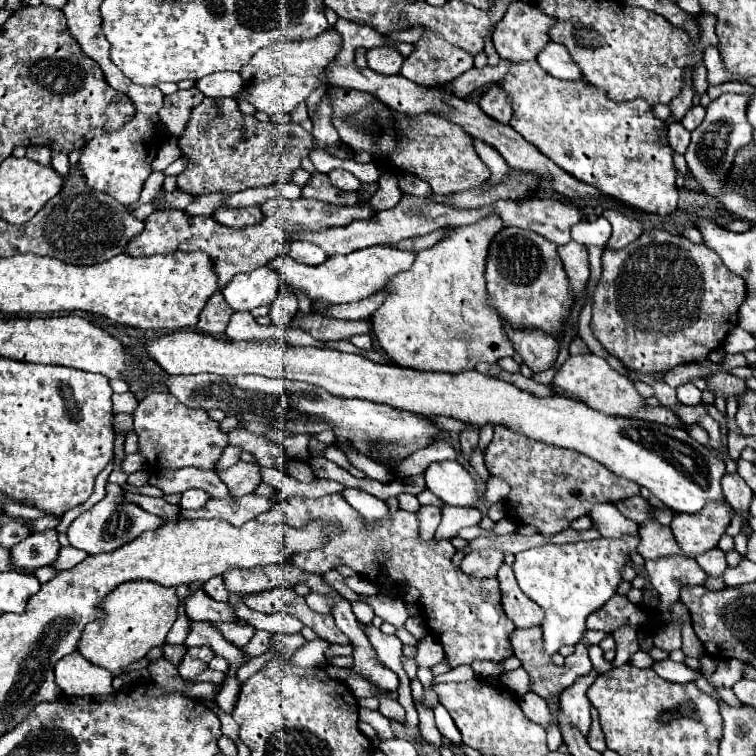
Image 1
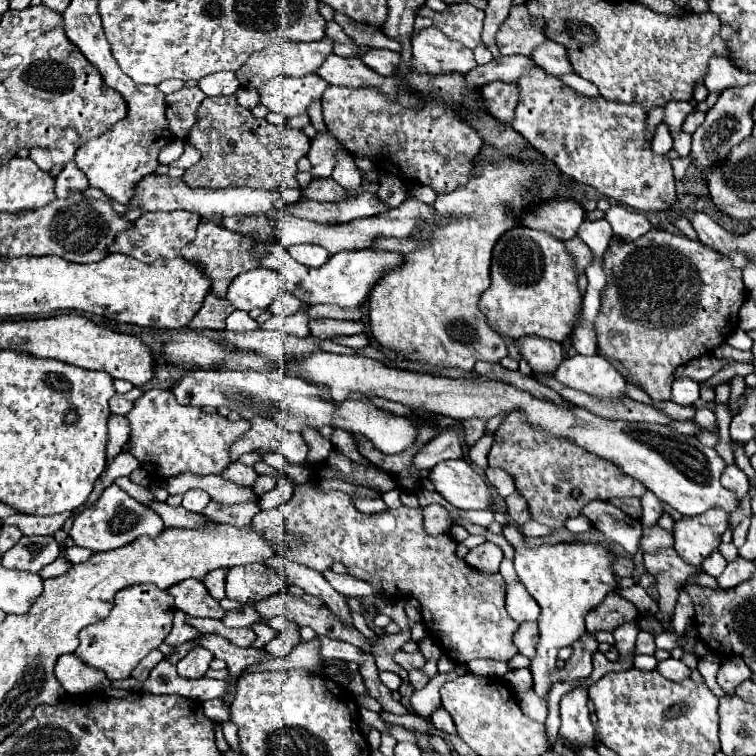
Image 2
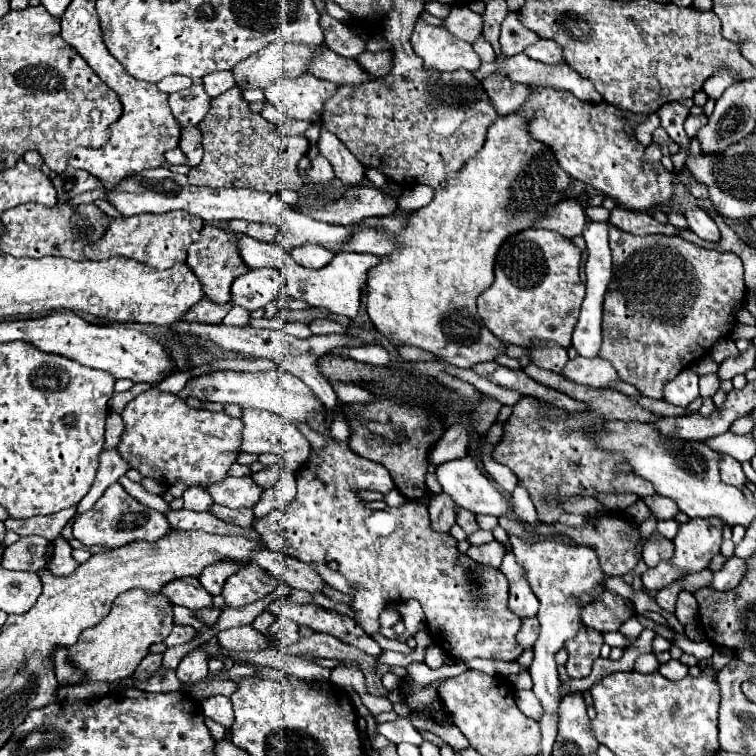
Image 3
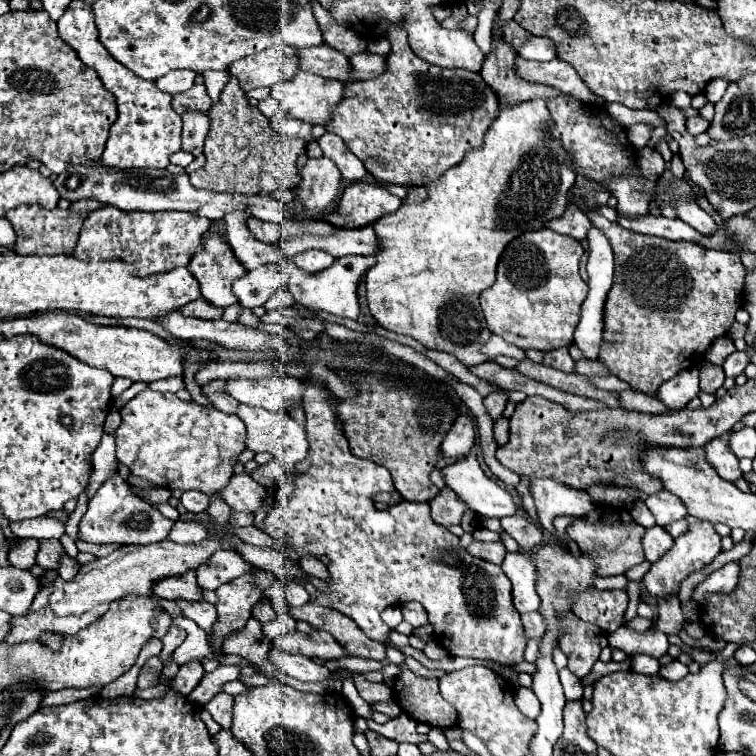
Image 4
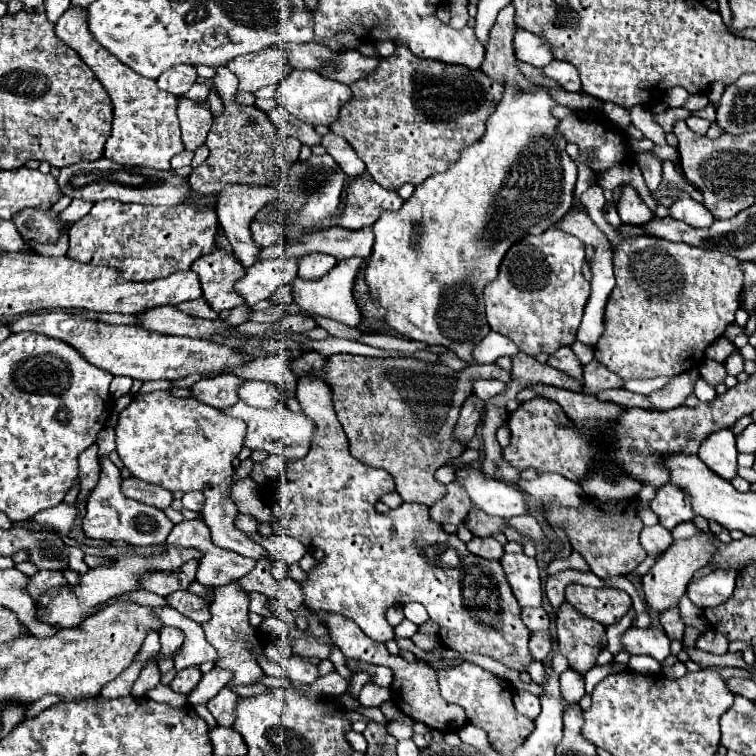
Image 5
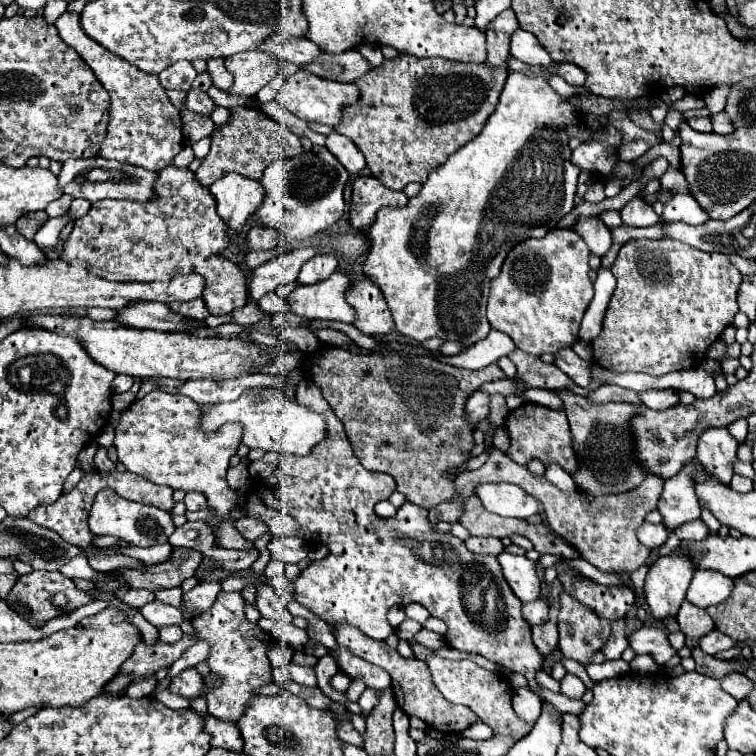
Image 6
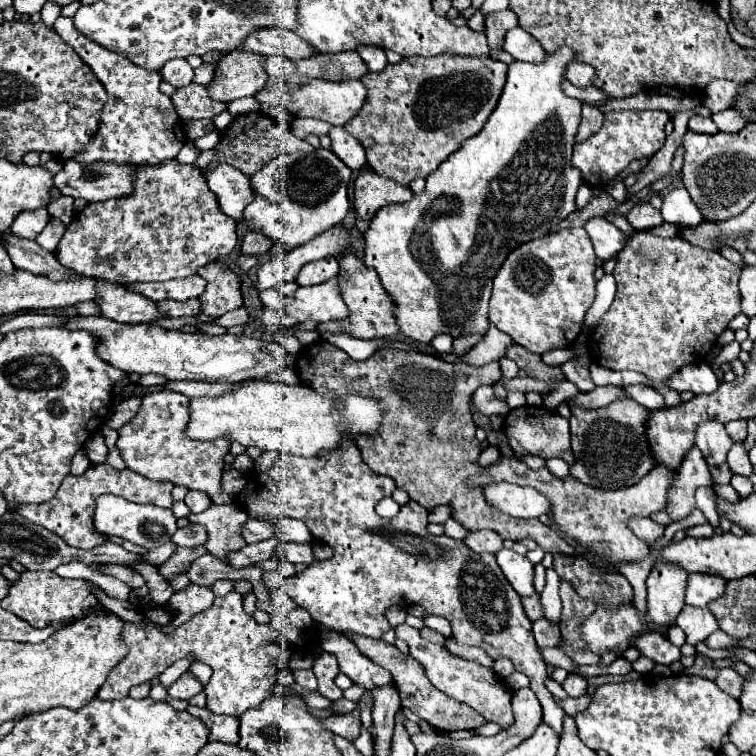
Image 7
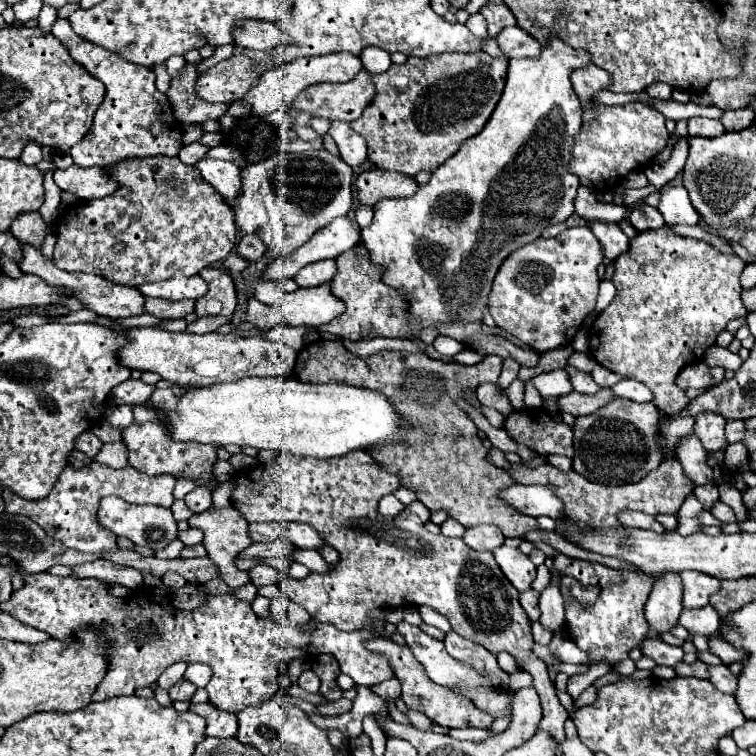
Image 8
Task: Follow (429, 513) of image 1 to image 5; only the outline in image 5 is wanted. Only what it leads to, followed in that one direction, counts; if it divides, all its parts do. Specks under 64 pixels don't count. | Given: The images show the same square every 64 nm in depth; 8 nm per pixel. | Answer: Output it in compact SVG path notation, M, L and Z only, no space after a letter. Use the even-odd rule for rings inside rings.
M450 482L446 486L446 496L442 500L438 500L432 508L430 508L430 518L438 524L456 524L460 526L464 522L464 516L468 514L470 510L470 500L468 500L468 494L464 492L464 488L460 488L460 484L456 482Z

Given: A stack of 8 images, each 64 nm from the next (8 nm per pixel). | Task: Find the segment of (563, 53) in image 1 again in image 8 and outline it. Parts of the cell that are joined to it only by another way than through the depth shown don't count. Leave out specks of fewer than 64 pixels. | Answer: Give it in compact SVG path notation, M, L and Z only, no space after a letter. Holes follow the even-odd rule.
M506 26L496 36L496 42L502 54L508 58L532 58L540 54L540 44L518 26Z

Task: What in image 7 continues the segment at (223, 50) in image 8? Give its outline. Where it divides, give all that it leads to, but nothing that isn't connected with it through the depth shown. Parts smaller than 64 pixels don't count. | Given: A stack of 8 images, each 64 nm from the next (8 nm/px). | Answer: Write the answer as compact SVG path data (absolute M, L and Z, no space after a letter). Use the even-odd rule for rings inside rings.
M208 62L208 64L202 64L200 68L196 68L196 70L194 70L194 80L196 80L198 84L202 84L202 86L204 86L204 84L208 84L208 80L212 78L212 72L214 72L214 68L216 68L216 66L214 66L212 62Z

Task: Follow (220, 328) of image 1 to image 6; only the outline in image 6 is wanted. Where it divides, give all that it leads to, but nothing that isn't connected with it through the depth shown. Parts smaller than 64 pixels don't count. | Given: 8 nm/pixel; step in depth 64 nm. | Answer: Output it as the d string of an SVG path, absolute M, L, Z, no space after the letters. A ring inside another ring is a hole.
M198 298L198 300L192 300L192 302L172 302L168 304L172 306L172 310L184 318L196 318L196 320L204 320L208 314L206 306L204 306L204 300Z

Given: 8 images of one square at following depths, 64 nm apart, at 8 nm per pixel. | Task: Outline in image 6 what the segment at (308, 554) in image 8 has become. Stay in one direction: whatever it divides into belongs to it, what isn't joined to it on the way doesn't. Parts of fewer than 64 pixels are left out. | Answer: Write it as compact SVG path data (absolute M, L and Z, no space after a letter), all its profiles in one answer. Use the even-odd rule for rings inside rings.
M272 538L268 550L272 558L284 564L298 564L308 556L308 544L302 538Z

